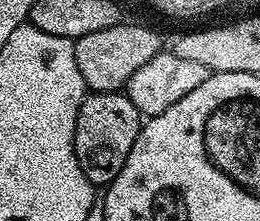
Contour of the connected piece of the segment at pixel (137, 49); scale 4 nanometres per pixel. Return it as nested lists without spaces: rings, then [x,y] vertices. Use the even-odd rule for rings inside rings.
[[[123,20],[117,26],[104,28],[100,32],[91,32],[88,36],[80,36],[74,42],[76,52],[76,68],[80,68],[80,76],[84,76],[87,87],[94,92],[118,92],[139,68],[144,68],[152,56],[163,53],[162,38],[150,26],[133,26],[129,20]]]

